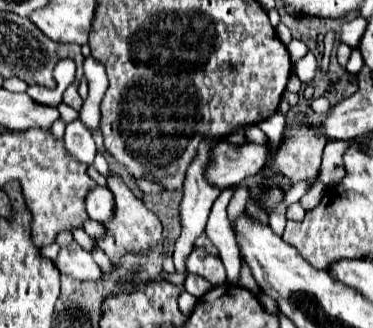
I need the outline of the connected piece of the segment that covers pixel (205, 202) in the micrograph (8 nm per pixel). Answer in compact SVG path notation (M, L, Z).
M200 145L198 149L198 155L194 157L192 165L188 167L186 171L186 179L184 179L184 195L182 195L182 201L180 201L180 221L182 221L182 233L176 241L176 249L174 249L174 265L176 265L176 271L186 275L186 261L188 261L188 255L190 251L194 249L194 243L196 239L204 233L204 227L206 227L206 219L208 219L208 213L210 213L210 207L214 203L214 199L218 197L220 189L216 185L212 185L210 181L206 181L204 177L204 167L206 163L210 161L210 149L212 145Z

